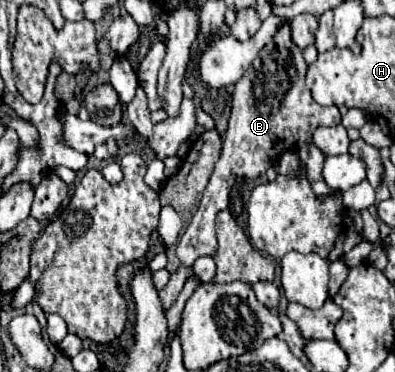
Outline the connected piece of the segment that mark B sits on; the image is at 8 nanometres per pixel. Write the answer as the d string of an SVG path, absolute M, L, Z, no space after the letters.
M289 23L277 31L277 37L273 37L271 45L267 45L261 55L261 65L249 67L247 73L235 83L229 129L223 139L221 157L215 165L213 177L203 193L197 213L177 241L177 257L181 265L171 275L169 283L159 291L165 309L177 301L185 281L193 275L193 263L199 257L213 257L217 253L215 215L229 207L229 189L233 187L235 177L241 175L257 179L259 175L265 175L267 167L273 165L285 151L297 151L301 145L309 145L313 129L317 129L317 125L341 123L339 109L335 105L325 107L315 103L309 89L305 87L307 63L301 49L297 49L297 45L291 41Z

